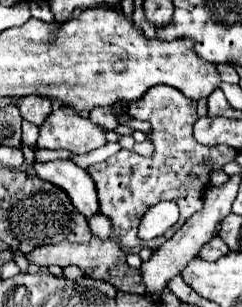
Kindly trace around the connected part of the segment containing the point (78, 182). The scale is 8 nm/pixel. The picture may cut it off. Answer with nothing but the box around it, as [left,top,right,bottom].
[33,159,99,217]

